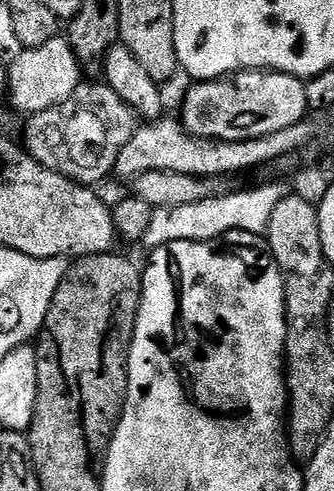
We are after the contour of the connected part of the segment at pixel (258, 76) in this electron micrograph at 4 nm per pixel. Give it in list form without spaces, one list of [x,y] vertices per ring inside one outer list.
[[[244,71],[230,79],[192,84],[183,101],[181,124],[201,141],[249,141],[284,133],[308,116],[304,78],[274,71]]]

